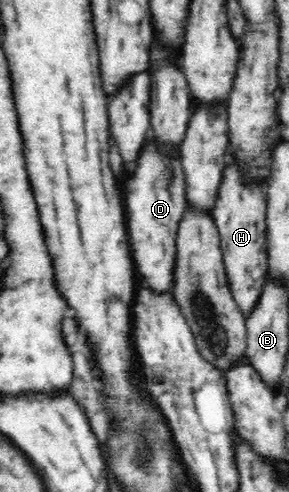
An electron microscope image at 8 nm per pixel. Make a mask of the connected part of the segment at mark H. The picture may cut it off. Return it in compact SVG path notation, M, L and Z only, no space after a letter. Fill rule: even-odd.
M235 164L222 168L221 184L214 195L214 206L211 211L216 227L220 231L220 247L226 275L233 298L236 299L244 317L249 316L263 286L267 282L265 272L268 266L268 245L266 234L267 201L263 198L263 186L243 184L241 172Z

